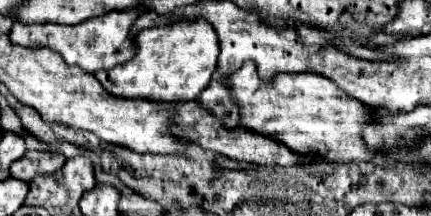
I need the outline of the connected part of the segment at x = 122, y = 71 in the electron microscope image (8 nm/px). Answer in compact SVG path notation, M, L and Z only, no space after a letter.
M196 17L196 19L182 19L176 21L172 25L164 25L164 27L150 27L150 29L142 29L140 35L136 37L136 45L138 51L132 57L132 61L126 61L124 65L116 65L114 69L108 71L98 71L96 79L104 85L104 89L116 97L142 97L148 101L190 101L196 99L210 83L212 73L216 69L218 63L218 35L214 33L214 27L204 21L204 17Z

